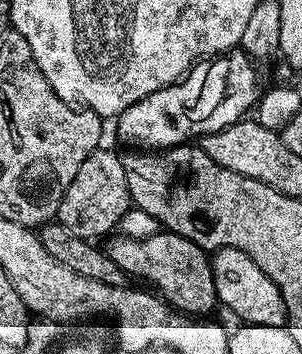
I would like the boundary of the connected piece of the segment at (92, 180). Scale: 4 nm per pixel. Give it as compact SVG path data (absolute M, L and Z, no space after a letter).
M98 150L91 153L79 166L79 174L67 186L63 198L59 202L56 223L67 226L73 236L90 242L100 241L100 236L108 234L112 228L120 225L121 219L131 211L127 174L118 153Z

